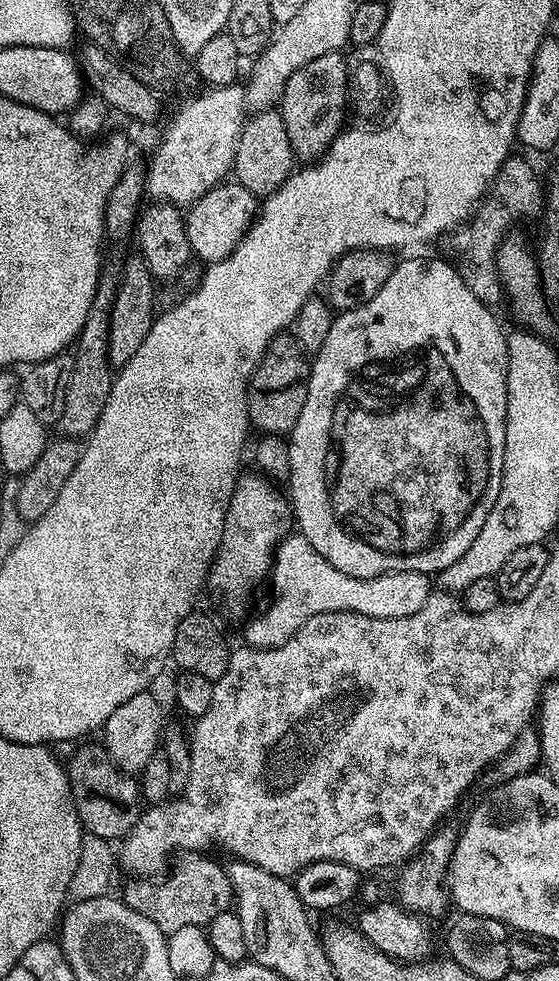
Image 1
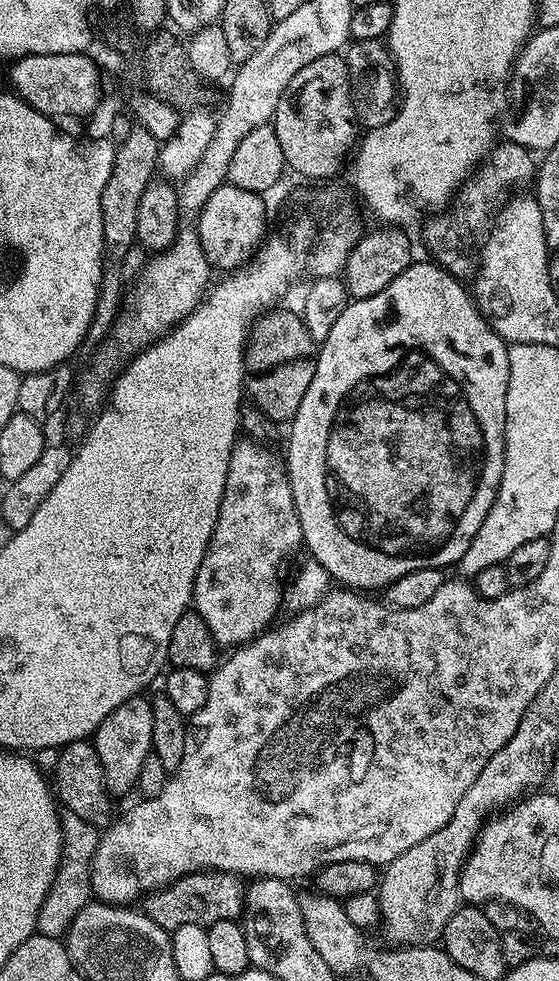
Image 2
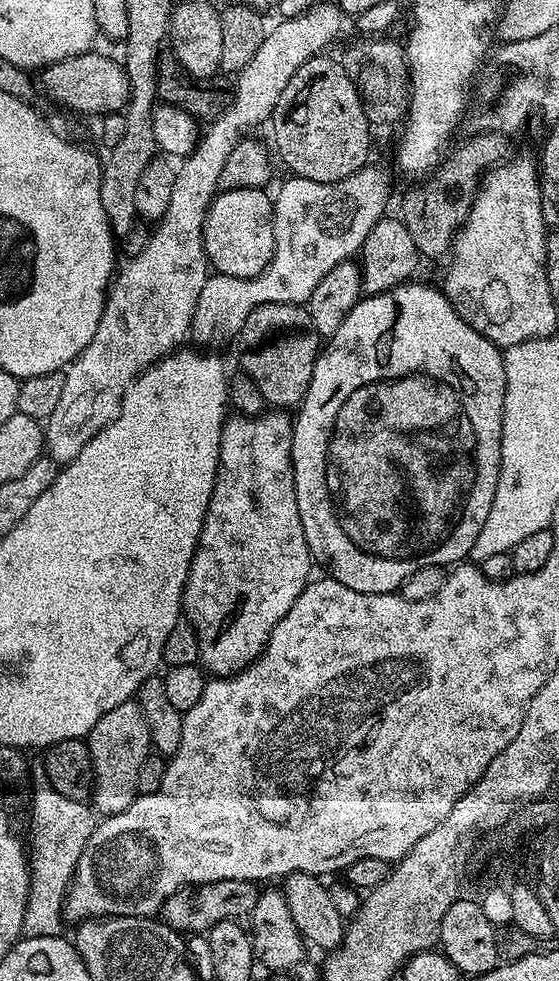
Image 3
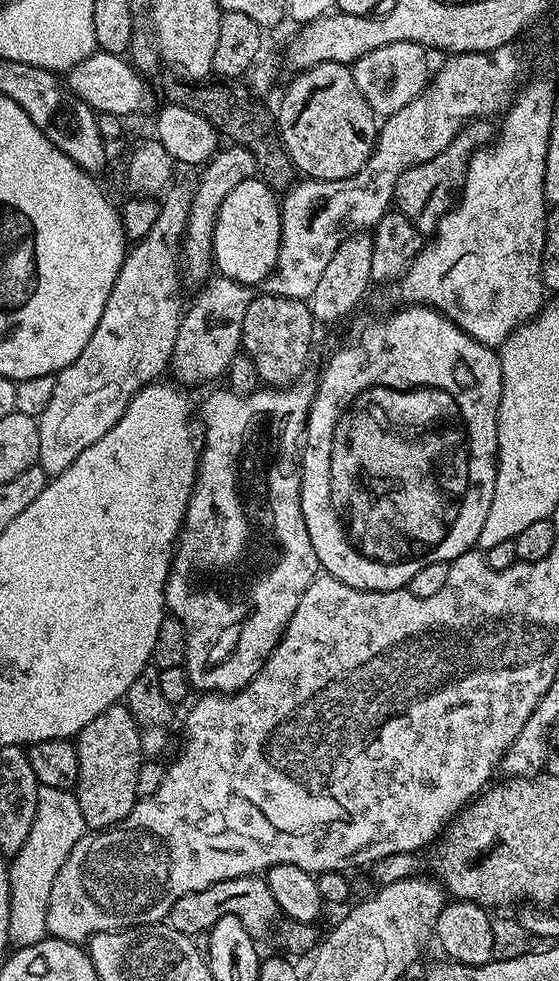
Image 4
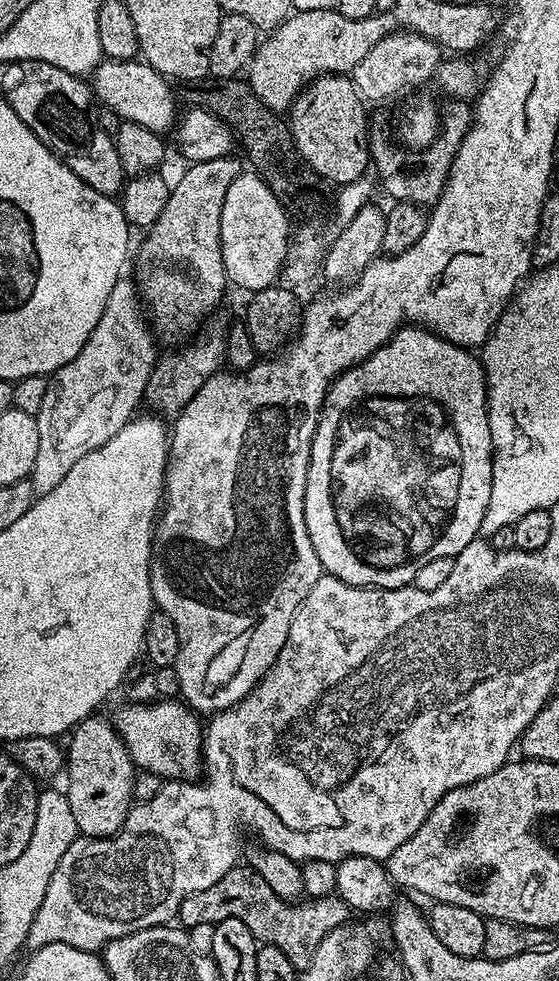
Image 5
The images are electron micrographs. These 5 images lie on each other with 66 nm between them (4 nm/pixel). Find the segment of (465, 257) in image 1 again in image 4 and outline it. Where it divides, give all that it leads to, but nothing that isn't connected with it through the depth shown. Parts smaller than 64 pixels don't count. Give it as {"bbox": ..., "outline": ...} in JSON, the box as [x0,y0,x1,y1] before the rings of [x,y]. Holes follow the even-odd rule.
{"bbox":[392,118,494,237],"outline":[[[477,118],[465,124],[445,152],[438,154],[427,163],[420,162],[414,168],[407,168],[400,175],[400,181],[394,186],[392,195],[395,211],[409,216],[415,222],[421,236],[431,237],[436,230],[436,221],[453,208],[458,196],[457,190],[464,186],[464,175],[470,158],[478,149],[491,144],[493,139],[494,124],[491,119]]]}

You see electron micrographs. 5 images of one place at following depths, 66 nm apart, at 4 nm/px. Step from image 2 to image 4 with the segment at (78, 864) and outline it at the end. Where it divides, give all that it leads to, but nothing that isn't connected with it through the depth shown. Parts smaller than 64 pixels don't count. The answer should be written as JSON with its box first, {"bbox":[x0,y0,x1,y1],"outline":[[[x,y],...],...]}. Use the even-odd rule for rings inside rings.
{"bbox":[8,785,86,948],"outline":[[[39,785],[37,810],[33,826],[22,848],[11,857],[8,865],[10,882],[10,930],[8,939],[16,948],[34,946],[34,942],[48,936],[46,910],[50,906],[50,890],[62,862],[86,834],[82,806],[78,806],[75,791],[54,786]]]}

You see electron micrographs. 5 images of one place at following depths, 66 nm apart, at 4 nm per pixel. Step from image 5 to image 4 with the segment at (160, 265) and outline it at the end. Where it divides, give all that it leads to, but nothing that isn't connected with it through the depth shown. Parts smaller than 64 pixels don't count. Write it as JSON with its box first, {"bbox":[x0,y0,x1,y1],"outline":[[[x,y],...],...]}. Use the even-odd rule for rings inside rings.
{"bbox":[182,146,257,282],"outline":[[[239,146],[227,147],[221,147],[216,155],[199,169],[200,181],[192,188],[188,225],[182,241],[182,272],[187,279],[188,276],[192,280],[200,280],[199,282],[209,279],[214,268],[212,238],[218,210],[222,206],[222,202],[226,202],[226,194],[230,194],[230,190],[234,190],[234,186],[238,186],[238,182],[251,180],[257,175],[254,154],[250,150]]]}

